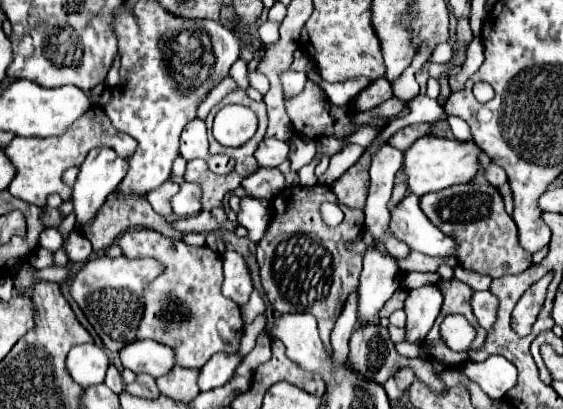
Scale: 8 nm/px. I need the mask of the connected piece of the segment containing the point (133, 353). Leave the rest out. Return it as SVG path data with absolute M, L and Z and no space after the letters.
M135 339L135 343L125 345L119 351L123 367L133 373L147 373L151 377L165 375L175 365L175 355L167 345L149 339Z

